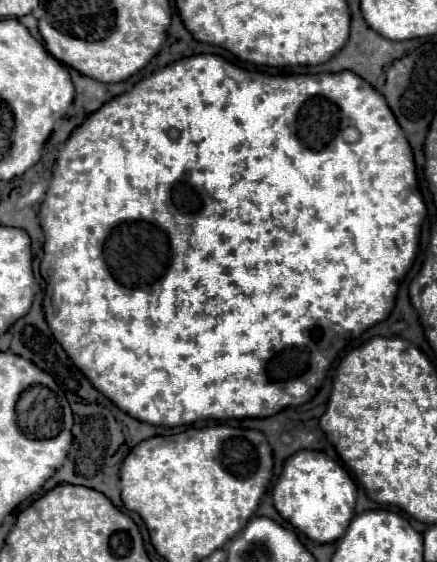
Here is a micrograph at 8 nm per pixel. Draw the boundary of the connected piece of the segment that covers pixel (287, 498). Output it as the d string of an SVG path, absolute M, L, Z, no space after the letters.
M321 451L295 453L285 461L283 473L273 487L275 509L293 527L303 531L317 543L335 543L353 519L357 487L341 463L329 459Z

